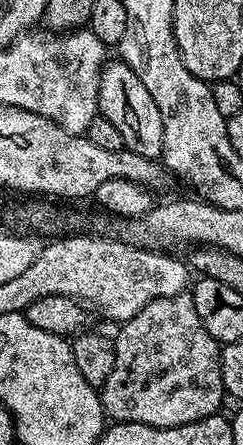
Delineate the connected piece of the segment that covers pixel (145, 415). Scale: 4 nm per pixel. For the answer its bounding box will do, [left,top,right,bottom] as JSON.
[101,295,222,428]

